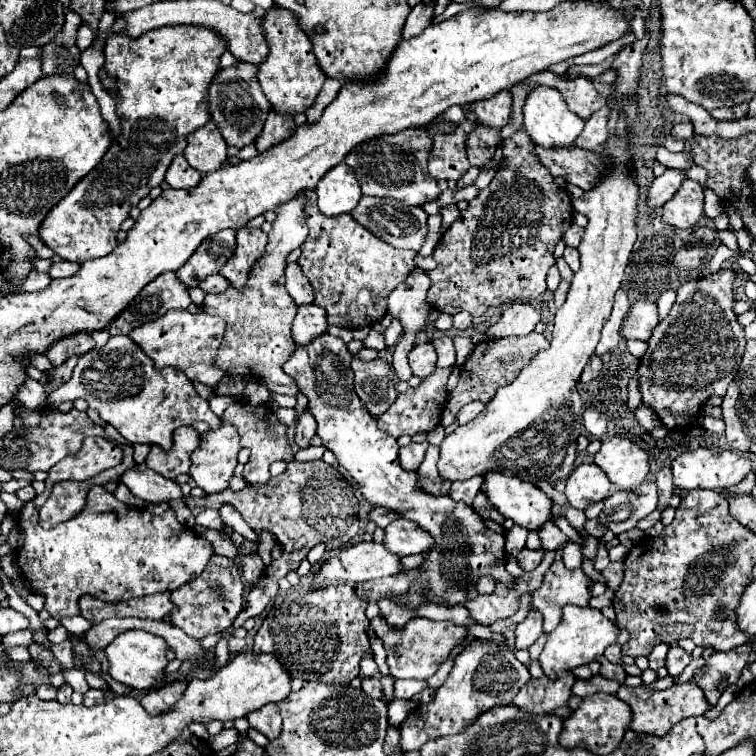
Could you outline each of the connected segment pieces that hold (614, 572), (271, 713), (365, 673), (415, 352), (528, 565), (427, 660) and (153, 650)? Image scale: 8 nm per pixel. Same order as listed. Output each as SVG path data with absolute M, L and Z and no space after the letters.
M609 563L609 567L603 571L603 577L607 579L609 589L617 591L623 581L623 563Z
M275 703L263 705L259 711L251 711L251 715L247 715L245 719L249 721L251 729L263 733L269 741L277 739L281 733L281 715Z
M367 653L360 662L360 674L361 679L367 677L373 677L379 673L379 668L373 659L373 655Z
M419 343L411 349L409 353L409 367L413 371L413 375L425 379L427 375L431 375L431 371L435 371L435 349L431 343Z
M521 549L521 553L517 555L517 563L519 563L519 567L523 571L531 571L531 569L535 569L541 563L541 557L543 557L543 549L539 549L539 551Z
M423 617L411 619L403 629L393 629L381 619L371 619L371 625L383 639L383 645L387 649L387 663L395 679L429 679L431 675L435 675L441 663L447 661L449 653L467 637L467 629L455 625L453 621L431 621Z
M125 631L121 635L117 635L117 639L113 643L107 645L105 655L109 659L109 673L113 679L131 685L139 691L149 691L153 687L157 687L163 677L165 677L165 667L167 667L167 643L161 637L155 637L147 631Z

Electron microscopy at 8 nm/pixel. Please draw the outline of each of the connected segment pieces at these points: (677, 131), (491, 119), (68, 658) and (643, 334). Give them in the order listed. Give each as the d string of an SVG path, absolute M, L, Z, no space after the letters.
M679 121L679 123L675 123L673 125L673 129L671 129L671 135L673 137L677 137L677 139L685 139L685 141L689 141L691 137L693 137L693 121Z
M499 91L499 95L493 95L491 99L481 99L479 103L469 105L477 113L477 121L501 129L511 119L511 93Z
M69 640L54 645L54 649L52 646L51 648L57 660L61 662L63 669L73 668L74 651L73 651L73 645Z
M639 299L623 319L623 335L627 339L647 341L651 337L651 331L659 323L657 319L657 305L653 305L647 299Z

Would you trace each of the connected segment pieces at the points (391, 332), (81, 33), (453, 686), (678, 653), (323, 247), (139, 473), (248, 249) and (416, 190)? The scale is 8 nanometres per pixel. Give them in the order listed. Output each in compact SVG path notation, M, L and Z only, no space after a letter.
M393 319L391 327L385 331L385 341L387 341L387 345L389 345L389 347L393 347L393 345L397 343L399 335L401 335L401 323L399 323L397 319Z
M85 25L85 27L81 27L81 29L77 31L77 47L79 47L81 51L85 51L85 49L91 47L91 43L93 43L93 31Z
M509 627L505 633L507 645L497 645L487 639L475 639L467 645L465 651L461 651L455 657L455 665L447 677L447 681L437 689L435 699L429 705L417 707L399 727L401 731L401 749L403 751L417 751L423 747L423 743L447 735L457 735L467 727L467 723L473 723L483 711L489 711L491 707L499 705L511 705L513 697L519 693L519 689L531 679L529 669L517 661L513 653L513 641L515 641L515 627Z
M673 645L673 647L669 649L669 653L667 653L667 663L665 663L669 675L673 675L673 677L681 675L681 671L683 671L689 663L691 663L691 655L685 653L681 647Z
M307 191L305 215L309 237L301 245L297 263L315 289L315 303L327 311L329 325L359 329L379 321L387 313L387 295L415 267L413 259L417 253L395 249L377 239L349 213L327 219L327 215L315 207L315 191Z
M143 463L131 467L131 471L125 471L119 477L119 483L123 483L135 497L143 501L157 503L157 501L171 501L183 497L181 487L175 481L161 477Z
M241 227L237 231L235 255L219 271L225 275L225 279L229 281L231 287L243 291L243 287L249 279L249 273L253 271L259 257L263 257L263 253L265 253L265 245L267 245L267 233L263 233L261 229Z
M407 129L395 135L383 135L363 141L361 145L357 145L353 151L347 153L345 163L355 169L363 195L391 197L407 205L423 205L425 201L431 201L441 193L437 181L427 171L427 157L431 145L433 141L427 131Z

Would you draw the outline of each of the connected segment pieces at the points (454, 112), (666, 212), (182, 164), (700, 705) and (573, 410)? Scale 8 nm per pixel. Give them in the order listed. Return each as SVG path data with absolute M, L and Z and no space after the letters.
M454 105L439 115L435 120L445 120L460 123L465 119L465 112L461 107L462 106Z
M685 179L683 187L663 205L663 221L677 227L677 229L691 229L699 223L703 215L703 187L693 181Z
M177 155L167 169L165 181L175 189L191 189L201 181L201 173L195 171L183 155Z
M683 683L683 685L673 685L665 691L651 691L649 687L641 685L641 687L627 687L621 685L621 689L617 691L617 697L625 703L629 703L633 717L629 723L629 729L633 731L643 731L643 733L651 733L651 735L665 735L667 731L671 731L671 727L687 717L699 717L709 709L709 703L703 695L703 691L695 685L695 683Z
M635 41L631 47L619 51L613 61L613 69L617 71L615 93L621 93L611 105L611 137L605 143L605 155L613 161L613 167L595 185L595 189L587 191L573 203L575 211L583 213L589 223L579 245L581 269L573 277L565 303L557 309L551 347L547 351L541 351L513 383L501 387L497 395L487 403L483 413L479 413L471 423L459 425L451 435L443 439L441 457L437 463L439 477L443 481L469 479L475 475L485 475L487 471L499 471L505 475L517 475L531 483L535 483L537 479L557 483L561 479L567 479L567 475L573 471L575 445L583 425L583 403L575 385L599 343L601 327L611 315L613 295L621 287L621 279L629 263L633 243L637 239L635 215L639 187L629 177L631 171L627 167L627 163L631 161L633 141L617 137L613 133L613 127L617 123L619 111L625 111L631 123L637 119L639 111L635 93L645 45L647 41Z

